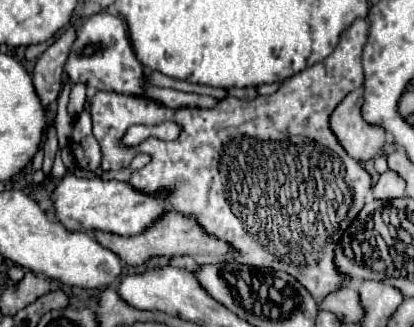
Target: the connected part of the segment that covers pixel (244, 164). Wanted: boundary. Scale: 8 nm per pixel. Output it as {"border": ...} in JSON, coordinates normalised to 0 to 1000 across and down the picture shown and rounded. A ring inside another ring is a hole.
{"border":[[[867,55],[853,67],[800,171],[756,196],[751,208],[693,239],[679,269],[655,294],[621,294],[616,306],[539,300],[514,330],[403,330],[350,294],[307,294],[283,281],[215,281],[215,343],[225,361],[225,416],[234,422],[249,471],[249,520],[307,514],[331,471],[360,471],[365,495],[326,520],[312,563],[341,587],[384,587],[408,581],[413,642],[466,667],[505,716],[548,740],[563,771],[558,795],[601,813],[635,813],[688,826],[713,856],[722,856],[766,924],[780,924],[785,905],[829,881],[843,862],[843,844],[824,838],[809,813],[809,740],[819,740],[833,703],[853,685],[872,648],[886,593],[896,587],[901,550],[877,502],[848,483],[833,453],[819,440],[814,416],[795,391],[795,355],[814,318],[862,263],[877,257],[882,226],[872,202],[877,147],[886,135],[886,61]],[[394,373],[423,373],[437,391],[432,422],[403,434],[384,422],[355,422],[326,453],[283,446],[283,391],[312,391],[316,379],[360,379],[379,385]]]}

